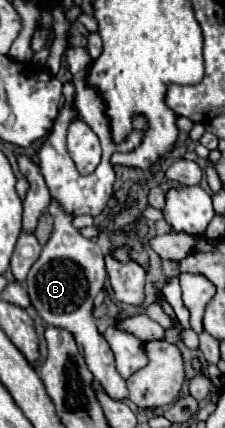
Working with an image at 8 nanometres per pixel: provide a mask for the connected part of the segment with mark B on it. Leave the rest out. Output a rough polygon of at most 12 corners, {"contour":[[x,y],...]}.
{"contour":[[51,202],[55,228],[27,274],[47,324],[71,328],[95,380],[129,396],[97,332],[103,252]]}

